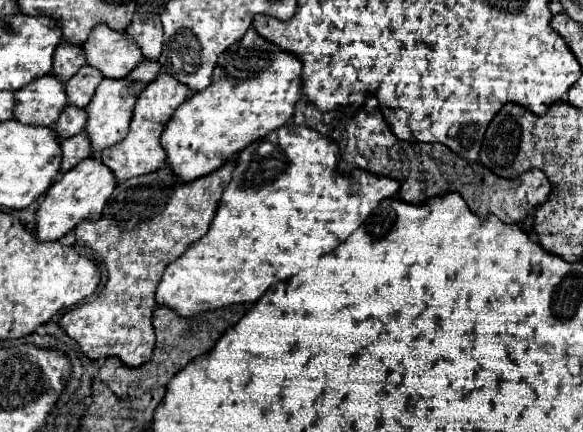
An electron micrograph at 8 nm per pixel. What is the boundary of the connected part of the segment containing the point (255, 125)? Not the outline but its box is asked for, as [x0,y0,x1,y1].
[160,29,300,181]

